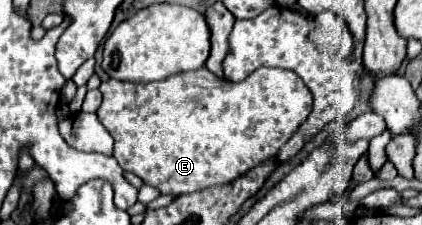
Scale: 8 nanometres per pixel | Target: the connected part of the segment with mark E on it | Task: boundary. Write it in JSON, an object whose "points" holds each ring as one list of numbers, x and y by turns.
{"points":[[207,67,187,71,187,73,175,73,175,77,167,77,167,81,151,81,151,85,135,85,135,83,123,83,123,81,109,79,109,81,101,83,101,93,103,93,103,103,97,109,97,117,99,117,99,123,109,131,109,135,115,141,113,157,119,161,123,171,135,173,147,185,157,187,161,191,161,195,167,195,167,193,185,195,185,193,197,193,197,191,209,189,213,185,227,185,227,181,235,181,235,177,241,177,243,173,247,173,247,169,253,169,255,165,261,165,263,161,269,161,271,157,277,157,279,149,299,131,299,125,303,125,303,121,309,117,311,107,313,107,311,91,307,89,307,85,303,85,299,75,295,75,291,71,285,71,285,69,271,69,271,67,257,69,255,73,251,73,249,77,245,77,239,83,225,81,225,79,213,75]]}

